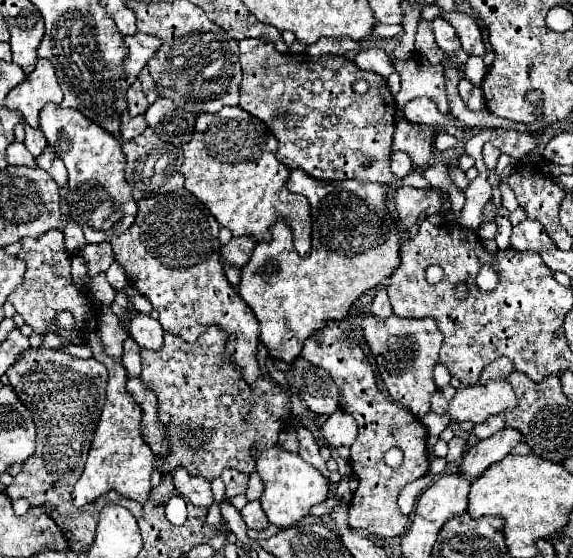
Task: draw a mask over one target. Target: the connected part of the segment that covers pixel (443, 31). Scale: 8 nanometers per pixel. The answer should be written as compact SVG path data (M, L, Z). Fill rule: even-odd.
M442 17L434 19L434 35L436 35L436 43L442 51L446 51L448 55L460 49L460 39L454 31L454 27L450 23L446 23Z

